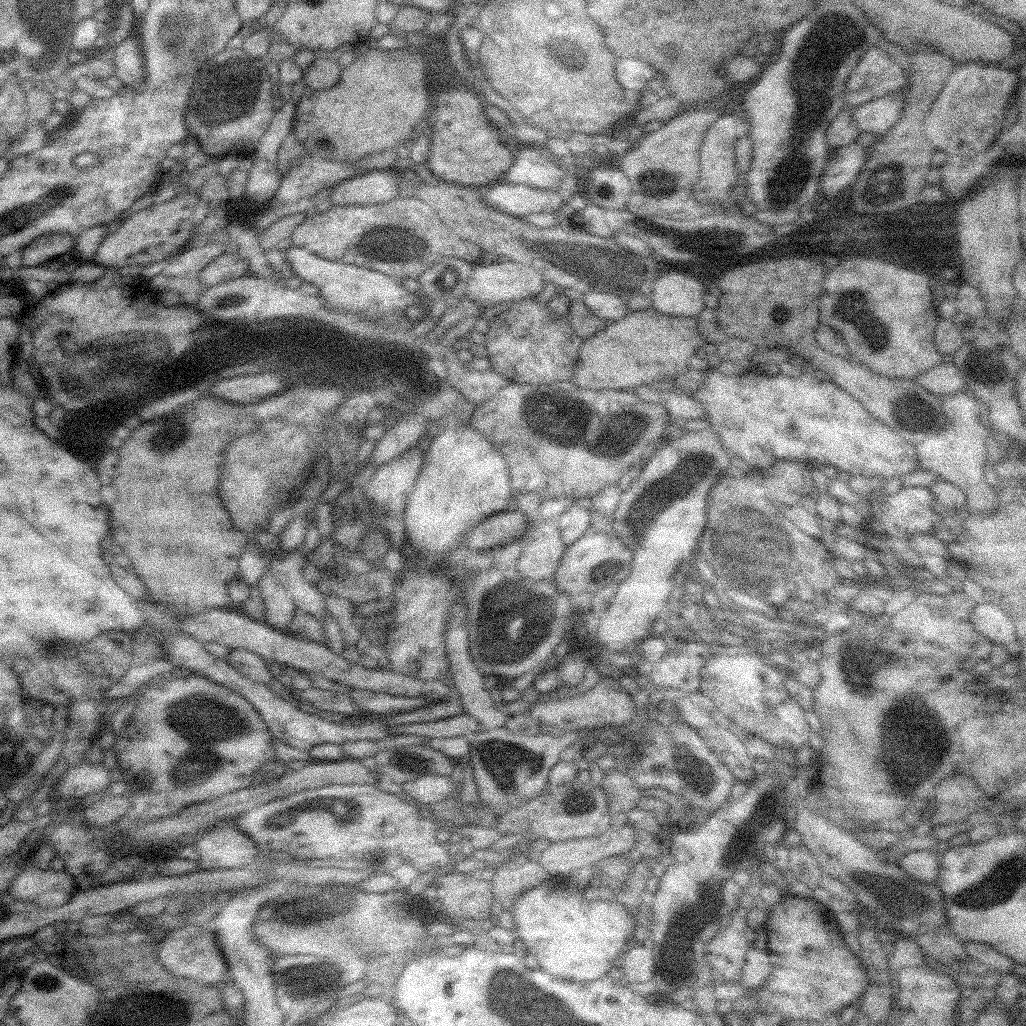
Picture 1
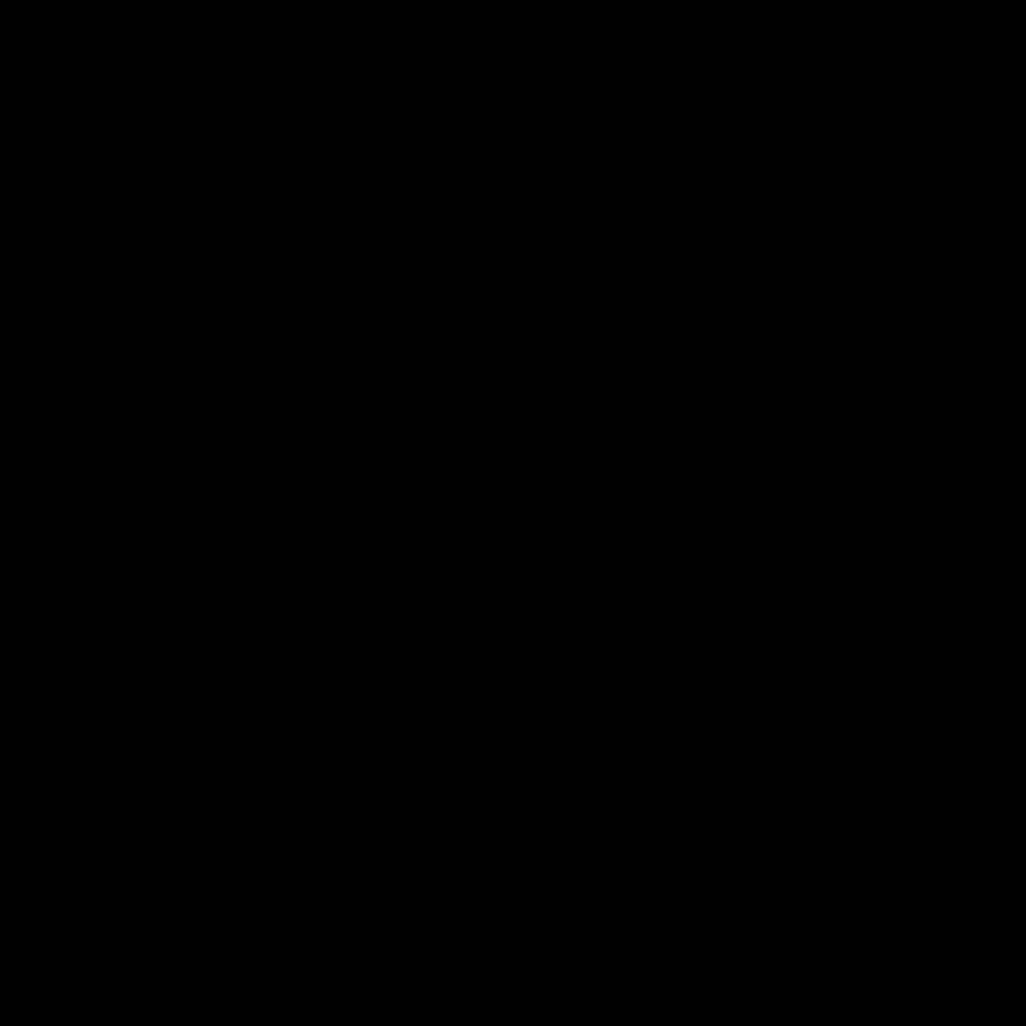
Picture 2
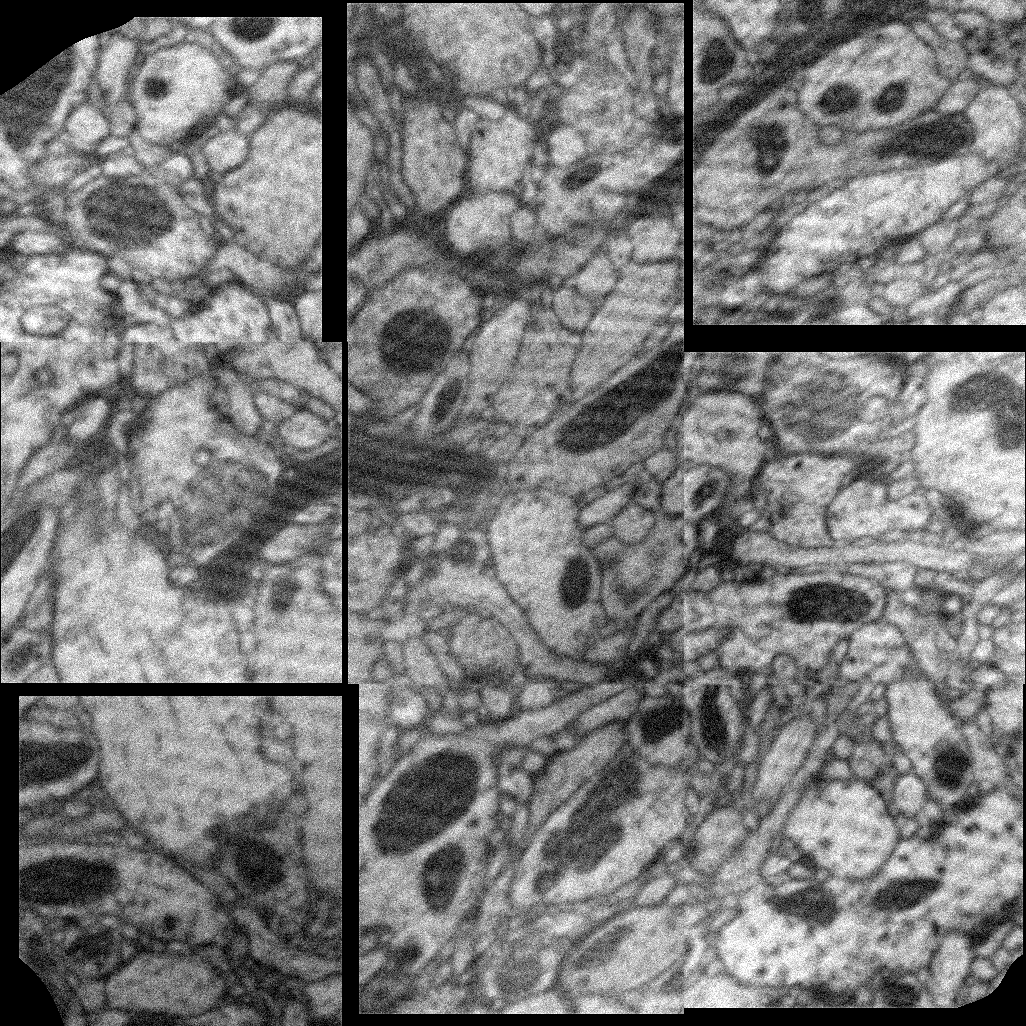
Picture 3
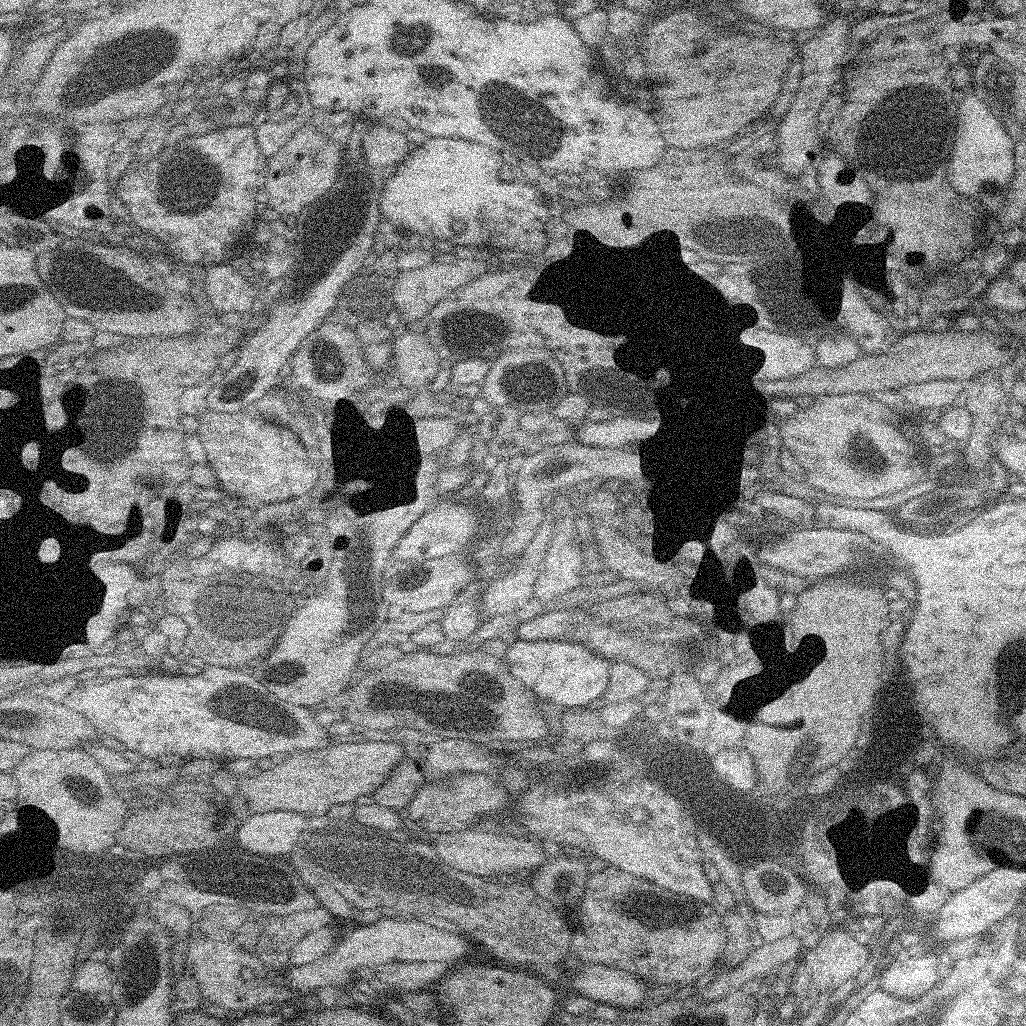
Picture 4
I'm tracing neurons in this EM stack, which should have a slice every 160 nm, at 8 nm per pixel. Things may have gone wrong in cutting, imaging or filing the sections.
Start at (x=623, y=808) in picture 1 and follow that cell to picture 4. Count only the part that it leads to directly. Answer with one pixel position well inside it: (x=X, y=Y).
(x=417, y=364)

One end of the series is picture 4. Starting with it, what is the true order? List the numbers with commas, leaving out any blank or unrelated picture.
4, 1, 3

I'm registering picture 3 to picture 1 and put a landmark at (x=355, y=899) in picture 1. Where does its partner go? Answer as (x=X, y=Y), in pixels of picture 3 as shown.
(x=658, y=912)

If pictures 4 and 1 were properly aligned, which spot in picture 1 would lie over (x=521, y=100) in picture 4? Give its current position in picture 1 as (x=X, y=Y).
(x=526, y=1024)

